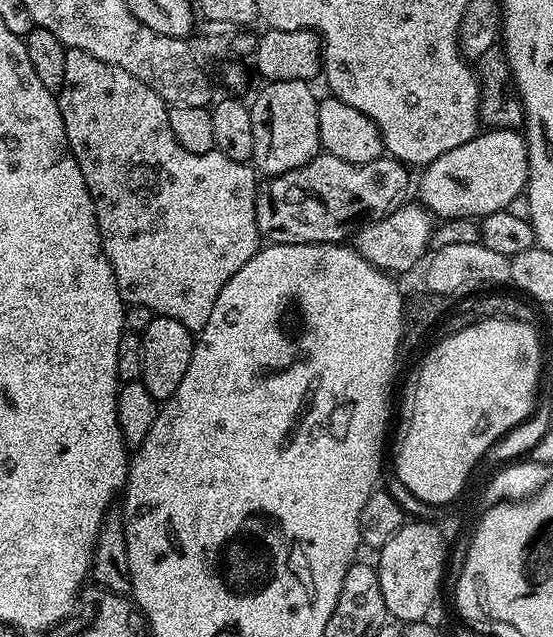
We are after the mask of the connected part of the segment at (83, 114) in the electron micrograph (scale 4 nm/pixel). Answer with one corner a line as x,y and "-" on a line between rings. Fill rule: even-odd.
66,48
67,64
63,67
63,87
56,94
57,106
63,115
63,123
67,131
67,143
79,163
79,171
83,171
83,179
87,183
87,191
93,200
95,215
97,216
97,230
101,233
101,246
107,255
107,259
113,268
117,294
121,296
125,305
138,305
139,307
151,307
155,315
170,317
183,327
191,331
199,331
211,319
211,311
215,307
215,299
219,299
219,291
227,287
227,279
257,254
263,238
255,223
255,199
259,188
259,177
252,164
227,159
227,155
218,153
204,153
195,155
183,147
171,135
171,123
169,122
169,106
147,83
135,79
123,67
115,67
111,63
103,63
103,59
95,59
95,55
87,55
87,51

